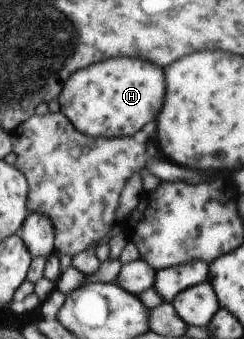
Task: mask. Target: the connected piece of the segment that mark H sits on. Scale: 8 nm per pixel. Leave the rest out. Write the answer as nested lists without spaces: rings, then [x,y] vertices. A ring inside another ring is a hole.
[[[111,58],[111,60],[103,60],[99,64],[93,64],[89,68],[75,72],[67,79],[58,100],[60,112],[79,132],[93,138],[113,138],[113,136],[133,136],[147,122],[155,120],[161,108],[163,96],[165,96],[165,76],[159,66],[139,60],[139,58],[137,60],[135,58]]]

